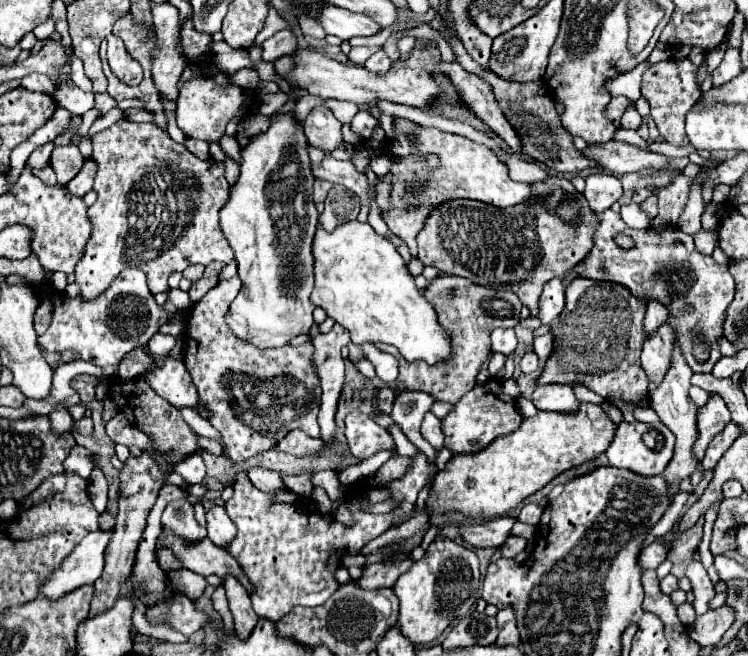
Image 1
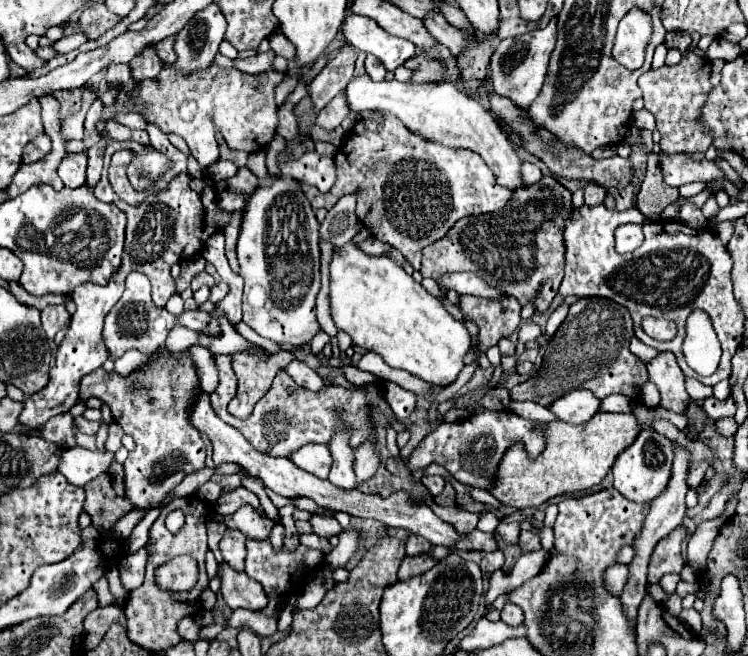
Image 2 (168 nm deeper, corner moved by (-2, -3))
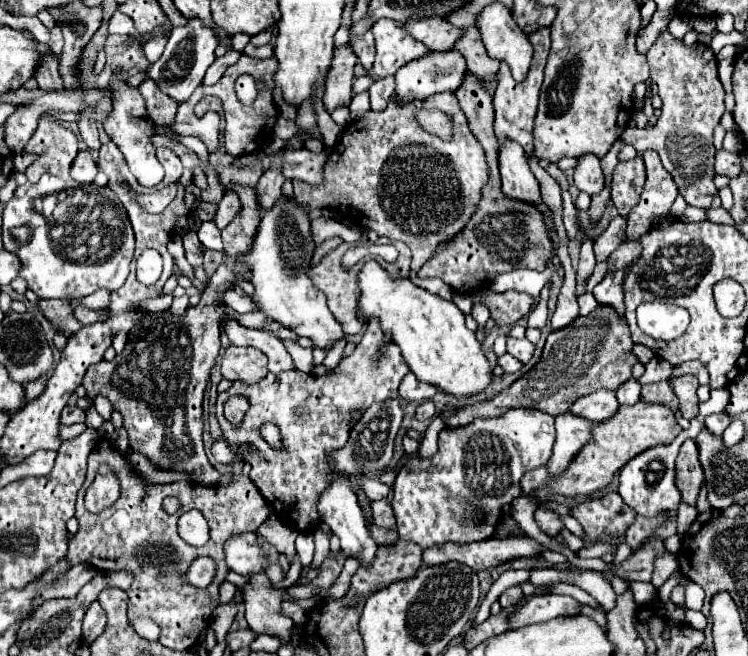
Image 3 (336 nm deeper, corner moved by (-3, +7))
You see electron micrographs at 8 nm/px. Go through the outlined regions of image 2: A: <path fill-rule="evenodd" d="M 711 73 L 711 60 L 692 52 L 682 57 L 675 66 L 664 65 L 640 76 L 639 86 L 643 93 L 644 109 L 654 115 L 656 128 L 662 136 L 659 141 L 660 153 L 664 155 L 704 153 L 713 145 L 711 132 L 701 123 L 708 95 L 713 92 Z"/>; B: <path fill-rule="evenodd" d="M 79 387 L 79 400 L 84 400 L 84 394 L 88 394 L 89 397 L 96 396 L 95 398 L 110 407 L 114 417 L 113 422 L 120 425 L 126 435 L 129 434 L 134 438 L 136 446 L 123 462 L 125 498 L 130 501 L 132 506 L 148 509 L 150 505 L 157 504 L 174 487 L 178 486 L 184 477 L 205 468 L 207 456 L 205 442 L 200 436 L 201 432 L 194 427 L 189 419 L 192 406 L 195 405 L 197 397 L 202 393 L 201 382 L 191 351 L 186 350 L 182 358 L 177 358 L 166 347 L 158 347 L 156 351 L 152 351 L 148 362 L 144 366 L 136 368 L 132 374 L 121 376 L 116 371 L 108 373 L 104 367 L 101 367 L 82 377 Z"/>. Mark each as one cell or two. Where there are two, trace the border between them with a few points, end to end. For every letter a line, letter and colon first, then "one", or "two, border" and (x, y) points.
A: one
B: one

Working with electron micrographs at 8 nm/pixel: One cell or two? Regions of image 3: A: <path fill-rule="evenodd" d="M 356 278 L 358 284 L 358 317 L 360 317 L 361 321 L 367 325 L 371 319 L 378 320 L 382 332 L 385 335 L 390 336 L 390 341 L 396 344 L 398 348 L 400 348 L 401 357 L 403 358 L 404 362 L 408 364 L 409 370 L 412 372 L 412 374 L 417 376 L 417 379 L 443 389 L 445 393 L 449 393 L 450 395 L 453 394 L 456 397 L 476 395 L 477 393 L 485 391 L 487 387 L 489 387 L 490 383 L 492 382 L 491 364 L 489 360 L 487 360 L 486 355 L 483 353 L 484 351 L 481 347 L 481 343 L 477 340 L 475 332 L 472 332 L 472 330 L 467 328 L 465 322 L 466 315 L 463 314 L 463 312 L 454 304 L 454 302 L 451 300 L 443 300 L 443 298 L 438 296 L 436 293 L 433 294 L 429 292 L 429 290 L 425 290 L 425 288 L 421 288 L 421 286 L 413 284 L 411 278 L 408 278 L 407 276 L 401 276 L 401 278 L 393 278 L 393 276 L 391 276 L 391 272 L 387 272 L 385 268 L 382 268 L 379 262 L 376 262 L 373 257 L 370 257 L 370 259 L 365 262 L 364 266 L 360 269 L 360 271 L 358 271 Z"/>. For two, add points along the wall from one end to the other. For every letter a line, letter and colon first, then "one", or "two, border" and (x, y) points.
A: one

